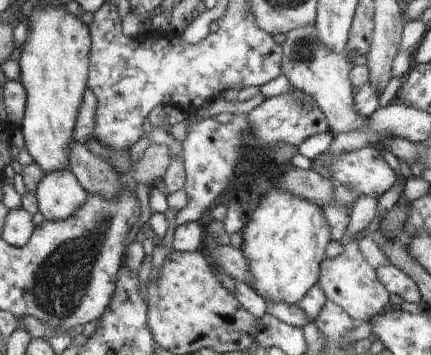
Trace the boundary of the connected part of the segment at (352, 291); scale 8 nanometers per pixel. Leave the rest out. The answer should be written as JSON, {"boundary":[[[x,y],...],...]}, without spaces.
{"boundary":[[[368,227],[360,231],[356,241],[344,246],[344,252],[340,255],[335,258],[324,258],[318,280],[318,285],[327,299],[339,305],[357,324],[369,321],[371,317],[384,312],[391,306],[388,290],[382,285],[375,269],[368,264],[358,248],[358,244],[367,232],[370,232]]]}

